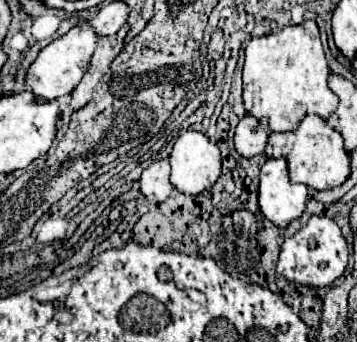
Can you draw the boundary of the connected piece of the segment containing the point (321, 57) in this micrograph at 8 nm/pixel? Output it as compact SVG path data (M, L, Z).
M316 21L290 25L278 33L254 37L246 47L244 63L244 105L246 111L258 119L268 117L270 131L294 131L306 115L320 115L324 119L338 107L328 87L328 63L320 43Z

